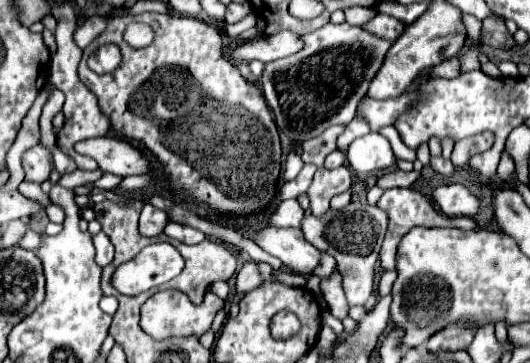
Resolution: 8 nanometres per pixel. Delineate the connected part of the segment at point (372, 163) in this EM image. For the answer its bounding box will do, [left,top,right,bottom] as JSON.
[346,132,396,174]

